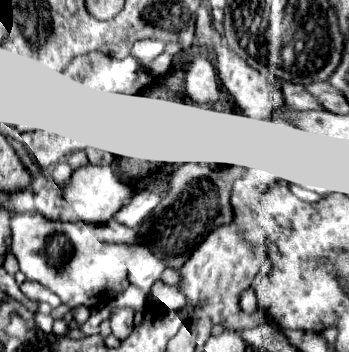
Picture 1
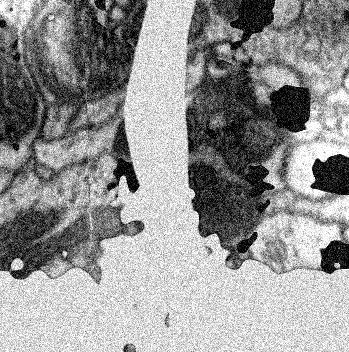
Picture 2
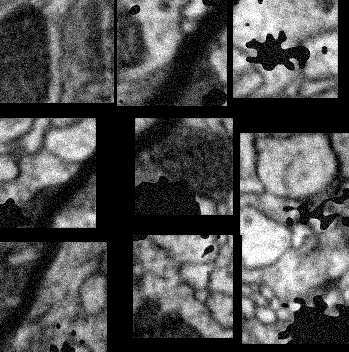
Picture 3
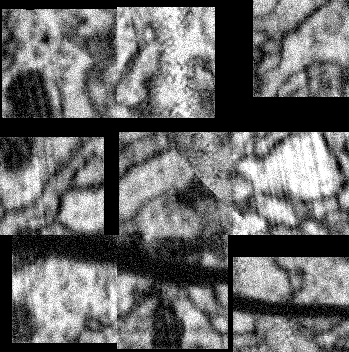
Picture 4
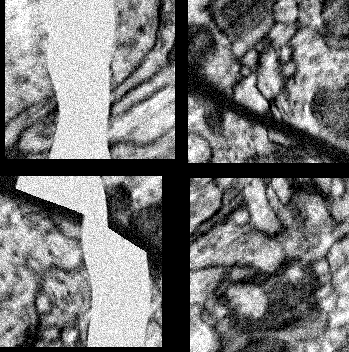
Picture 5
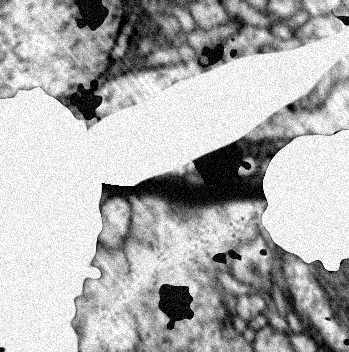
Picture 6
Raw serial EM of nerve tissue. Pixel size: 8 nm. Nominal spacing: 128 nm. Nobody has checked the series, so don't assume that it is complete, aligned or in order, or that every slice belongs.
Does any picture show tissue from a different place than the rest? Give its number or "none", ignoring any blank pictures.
none

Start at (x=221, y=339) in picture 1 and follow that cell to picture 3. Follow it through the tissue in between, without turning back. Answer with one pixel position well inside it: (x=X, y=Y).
(x=93, y=296)

